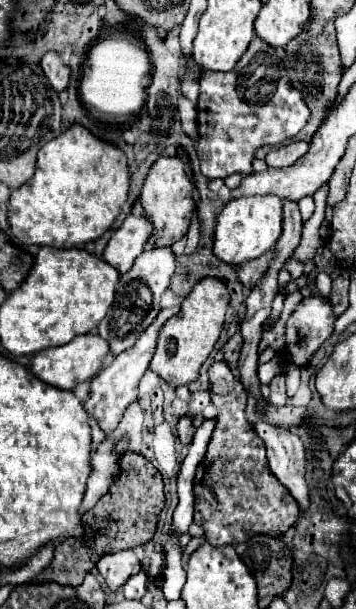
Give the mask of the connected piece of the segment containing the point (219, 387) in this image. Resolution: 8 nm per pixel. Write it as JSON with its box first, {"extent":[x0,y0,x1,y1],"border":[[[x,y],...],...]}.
{"extent":[195,362,299,546],"border":[[[215,362],[209,368],[209,394],[213,404],[219,410],[217,426],[211,436],[207,456],[197,468],[195,476],[195,522],[203,526],[205,538],[213,546],[237,546],[241,542],[247,542],[251,534],[269,534],[269,536],[283,536],[291,526],[297,524],[299,518],[299,506],[289,494],[289,490],[271,474],[267,468],[267,458],[263,450],[263,442],[259,442],[259,436],[245,420],[245,404],[247,404],[247,392],[243,384],[231,374],[229,366],[225,362]]]}

